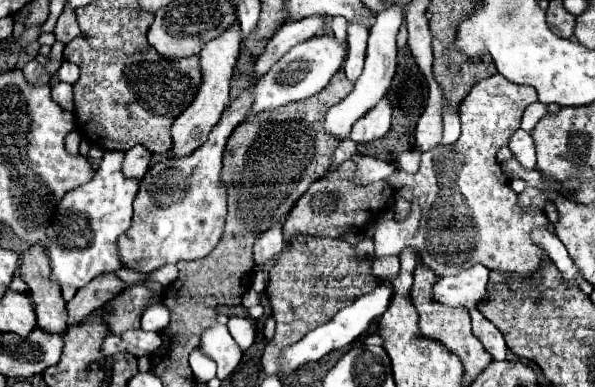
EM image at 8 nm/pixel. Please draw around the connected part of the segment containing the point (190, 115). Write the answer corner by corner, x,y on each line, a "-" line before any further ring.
234,24
230,30
226,30
222,36
206,42
206,46
200,52
200,66
202,66
202,86
194,98
194,102
180,114
180,118
172,124
172,158
182,158
192,154
196,148
200,148
206,140
210,130
220,120
224,108
228,106
228,88
230,78
234,72
234,64
240,54
240,26

